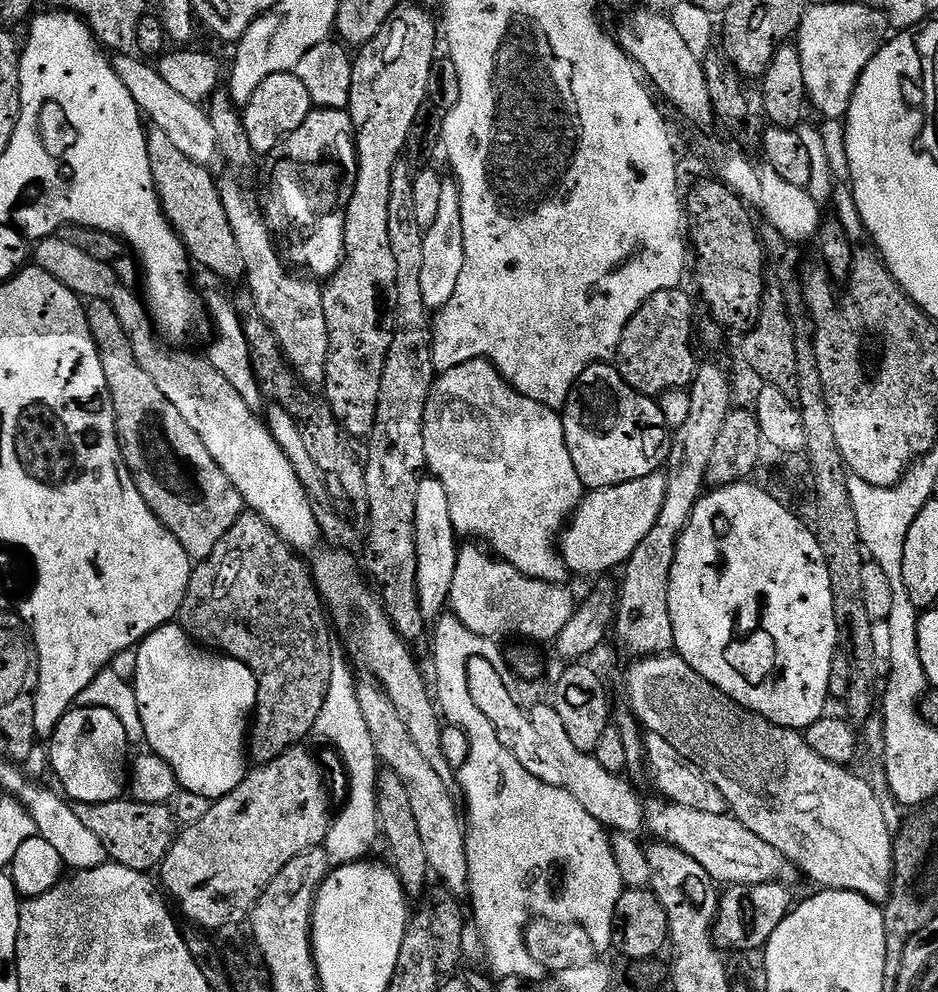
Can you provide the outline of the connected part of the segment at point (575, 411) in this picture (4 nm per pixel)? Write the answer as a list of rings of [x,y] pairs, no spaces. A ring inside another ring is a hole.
[[[611,363],[592,364],[581,374],[570,390],[562,415],[566,446],[570,450],[570,458],[574,458],[574,470],[578,470],[578,478],[582,478],[585,489],[613,488],[622,482],[634,482],[634,478],[646,478],[667,465],[672,432],[659,403],[653,397],[633,390]]]

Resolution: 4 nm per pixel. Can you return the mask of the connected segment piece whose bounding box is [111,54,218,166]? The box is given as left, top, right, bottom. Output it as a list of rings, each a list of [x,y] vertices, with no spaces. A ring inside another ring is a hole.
[[[116,54],[111,57],[112,68],[118,74],[122,86],[130,90],[134,102],[140,107],[141,113],[150,121],[151,127],[162,130],[166,138],[174,141],[174,146],[186,154],[194,162],[212,166],[218,160],[218,149],[214,138],[214,126],[210,122],[207,111],[201,105],[182,98],[162,79],[159,67],[152,68],[147,59],[136,54]]]

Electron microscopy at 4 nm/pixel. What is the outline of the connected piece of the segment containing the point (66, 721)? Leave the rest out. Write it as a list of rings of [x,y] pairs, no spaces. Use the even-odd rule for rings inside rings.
[[[73,707],[65,714],[50,738],[52,768],[60,779],[59,787],[69,801],[76,804],[101,804],[125,795],[129,779],[130,741],[122,722],[105,708]]]

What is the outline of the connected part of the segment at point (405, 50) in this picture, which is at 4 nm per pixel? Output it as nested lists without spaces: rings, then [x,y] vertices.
[[[401,2],[392,11],[391,18],[382,26],[382,30],[378,30],[376,37],[357,51],[360,53],[355,53],[352,61],[350,102],[346,110],[350,114],[352,125],[356,131],[356,185],[350,202],[342,212],[344,217],[344,263],[338,266],[338,270],[333,276],[327,277],[322,288],[324,293],[322,310],[326,314],[326,330],[328,331],[328,365],[326,366],[326,374],[322,385],[322,396],[323,399],[328,401],[330,410],[340,427],[352,438],[355,438],[355,436],[361,436],[361,438],[371,436],[372,427],[376,421],[378,392],[382,390],[382,370],[386,366],[386,354],[390,350],[390,342],[394,334],[394,301],[396,299],[396,279],[398,278],[398,270],[394,270],[394,253],[390,251],[390,178],[392,177],[392,171],[395,170],[397,164],[401,163],[402,157],[405,155],[408,146],[408,135],[414,126],[414,118],[418,118],[418,110],[428,99],[427,82],[430,80],[431,66],[438,59],[436,52],[437,37],[437,17],[435,20],[426,9],[419,8],[416,4]]]

